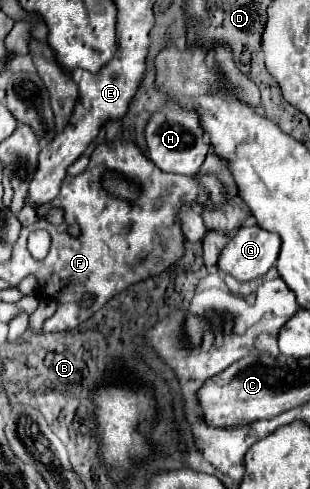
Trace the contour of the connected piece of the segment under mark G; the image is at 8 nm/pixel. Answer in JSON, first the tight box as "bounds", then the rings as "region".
{"bounds":[217,226,279,282],"region":[[[259,226],[241,228],[221,250],[217,268],[239,282],[261,278],[279,256],[279,236]]]}

